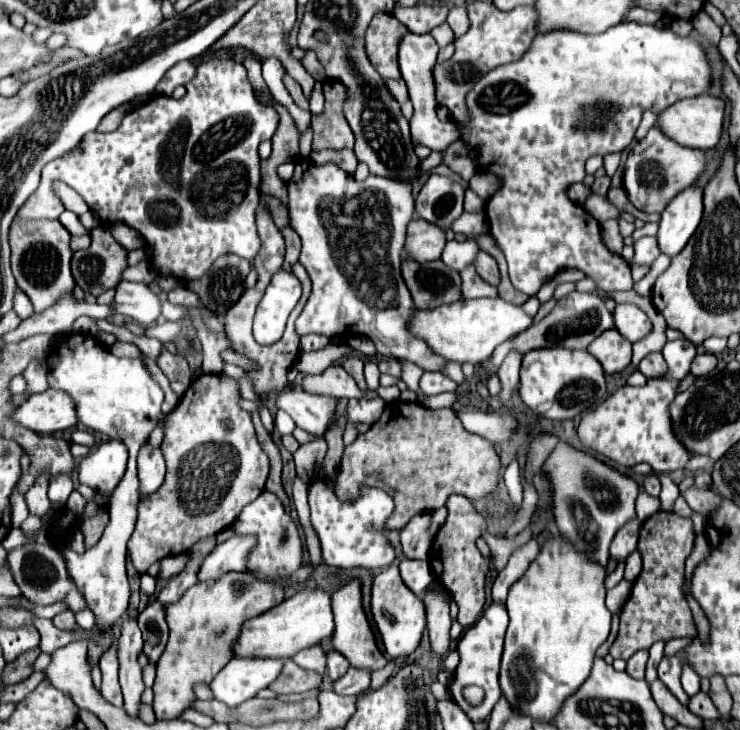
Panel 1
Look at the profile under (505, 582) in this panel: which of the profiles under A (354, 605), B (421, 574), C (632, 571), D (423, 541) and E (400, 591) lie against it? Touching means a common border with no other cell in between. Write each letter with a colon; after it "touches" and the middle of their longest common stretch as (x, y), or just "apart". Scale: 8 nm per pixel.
A: apart
B: apart
C: apart
D: apart
E: apart

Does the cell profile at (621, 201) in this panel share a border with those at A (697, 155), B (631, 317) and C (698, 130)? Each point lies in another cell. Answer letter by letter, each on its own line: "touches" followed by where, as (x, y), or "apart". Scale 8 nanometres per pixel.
A: touches (635, 206)
B: apart
C: apart

